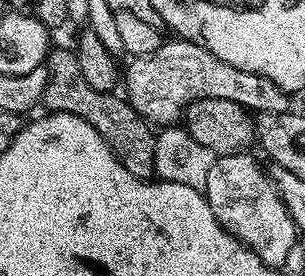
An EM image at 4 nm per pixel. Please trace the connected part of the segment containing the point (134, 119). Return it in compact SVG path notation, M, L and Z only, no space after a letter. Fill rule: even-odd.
M53 48L49 51L49 79L43 99L44 109L58 114L74 114L87 120L87 124L91 124L91 128L95 128L95 132L103 136L103 140L113 149L113 155L121 161L123 168L127 168L127 172L131 172L136 178L150 179L154 175L156 138L152 125L141 114L135 112L133 105L120 93L99 92L91 88L91 84L87 84L87 80L83 80L79 72L76 53L72 49L69 50Z

